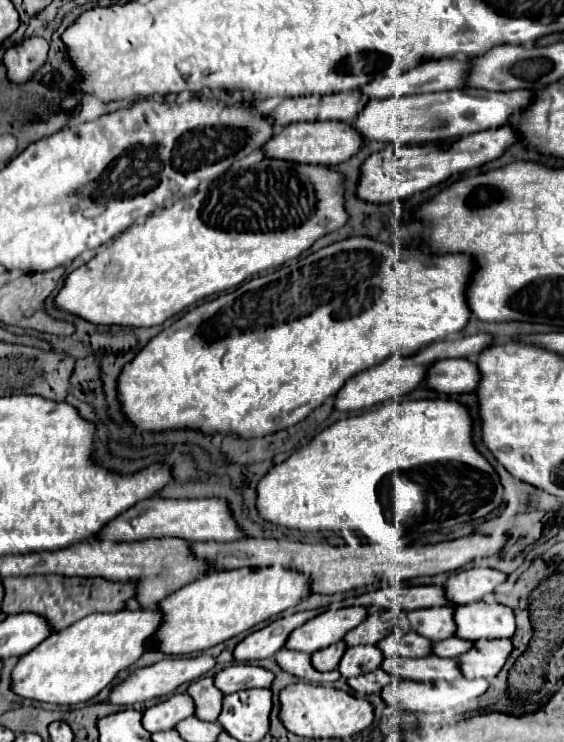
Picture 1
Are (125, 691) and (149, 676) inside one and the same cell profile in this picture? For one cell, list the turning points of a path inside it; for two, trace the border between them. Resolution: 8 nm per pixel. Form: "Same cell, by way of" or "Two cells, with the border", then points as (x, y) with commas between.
Same cell, by way of (137, 684)

